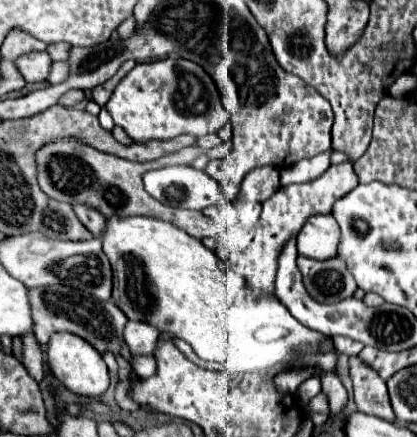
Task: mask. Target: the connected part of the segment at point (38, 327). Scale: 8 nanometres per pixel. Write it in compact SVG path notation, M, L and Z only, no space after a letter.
M49 285L49 287L35 287L31 289L31 311L35 317L35 337L41 345L47 345L53 333L73 333L77 337L83 337L87 343L91 343L101 355L105 353L121 353L125 345L123 329L127 325L127 317L121 313L121 309L113 301L99 301L91 293L71 289L65 285Z

